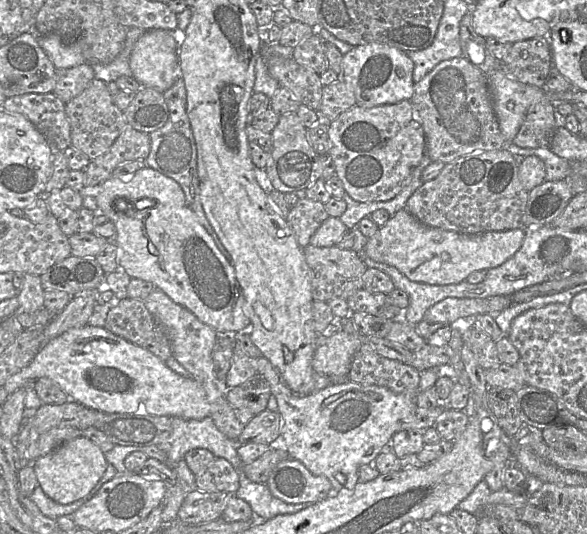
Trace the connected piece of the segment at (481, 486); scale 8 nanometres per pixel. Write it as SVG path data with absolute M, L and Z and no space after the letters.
M528 476L528 487L526 491L518 494L506 488L492 491L486 481L482 480L475 486L472 492L459 503L458 508L480 517L481 511L485 506L505 504L522 507L542 484L543 483L535 477Z

